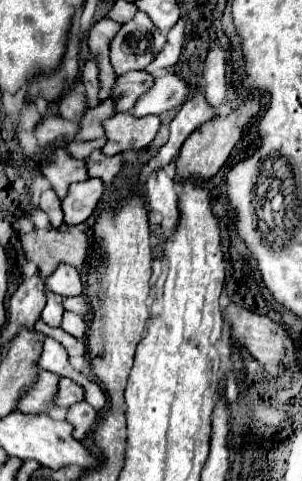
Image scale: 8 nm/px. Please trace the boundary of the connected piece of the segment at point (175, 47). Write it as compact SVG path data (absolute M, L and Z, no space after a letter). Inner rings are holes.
M178 20L176 26L168 32L168 42L166 42L164 50L156 56L152 66L146 68L146 72L156 72L162 68L176 66L184 52L184 44L186 44L186 24L184 24L184 20Z

